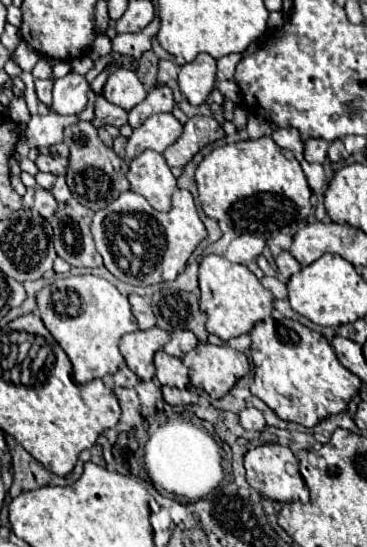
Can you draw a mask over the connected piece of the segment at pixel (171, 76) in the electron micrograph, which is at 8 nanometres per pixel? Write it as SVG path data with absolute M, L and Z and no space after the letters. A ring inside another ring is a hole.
M161 60L159 62L159 82L167 84L171 80L177 80L177 66L169 60Z

